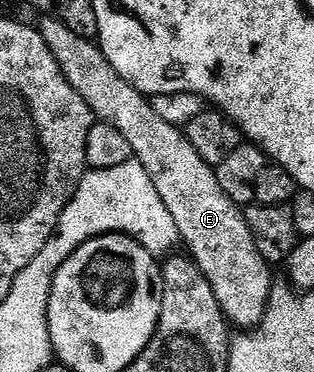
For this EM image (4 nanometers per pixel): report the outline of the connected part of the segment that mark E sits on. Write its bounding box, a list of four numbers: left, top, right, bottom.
[41,17,272,329]

